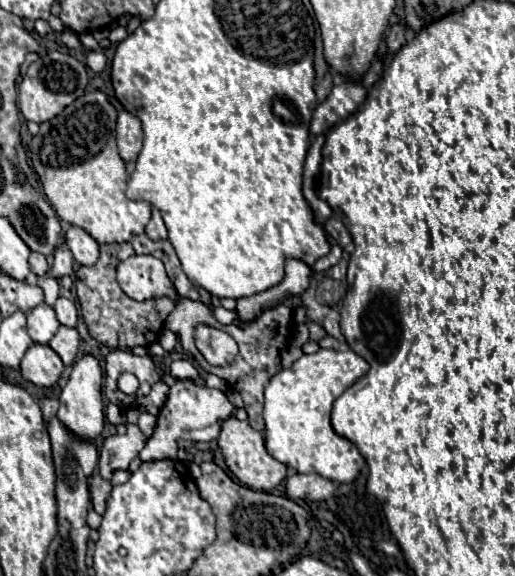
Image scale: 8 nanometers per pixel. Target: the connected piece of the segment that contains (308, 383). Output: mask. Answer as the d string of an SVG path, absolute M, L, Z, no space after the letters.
M324 350L304 354L288 370L280 370L266 386L264 422L266 450L272 458L294 468L300 474L316 472L334 482L352 482L364 468L364 458L358 448L340 438L330 424L332 402L368 372L368 362L352 350Z

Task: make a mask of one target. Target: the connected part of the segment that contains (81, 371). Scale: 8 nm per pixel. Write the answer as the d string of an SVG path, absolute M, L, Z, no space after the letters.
M82 356L68 378L60 394L60 408L56 412L62 426L66 426L78 440L96 440L104 428L104 404L102 404L102 370L94 356Z

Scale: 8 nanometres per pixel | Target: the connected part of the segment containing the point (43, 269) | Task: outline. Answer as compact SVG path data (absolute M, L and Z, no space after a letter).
M32 252L32 254L30 254L30 268L32 268L32 272L34 272L36 276L44 276L44 274L48 272L48 260L46 260L42 254Z

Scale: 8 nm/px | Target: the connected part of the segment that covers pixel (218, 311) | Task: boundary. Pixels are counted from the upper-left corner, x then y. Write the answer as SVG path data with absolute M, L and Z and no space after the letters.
M214 306L212 308L214 310L214 316L216 316L216 320L220 322L220 324L232 324L234 320L236 320L236 312L232 310L226 310L226 308L222 308L222 306Z

